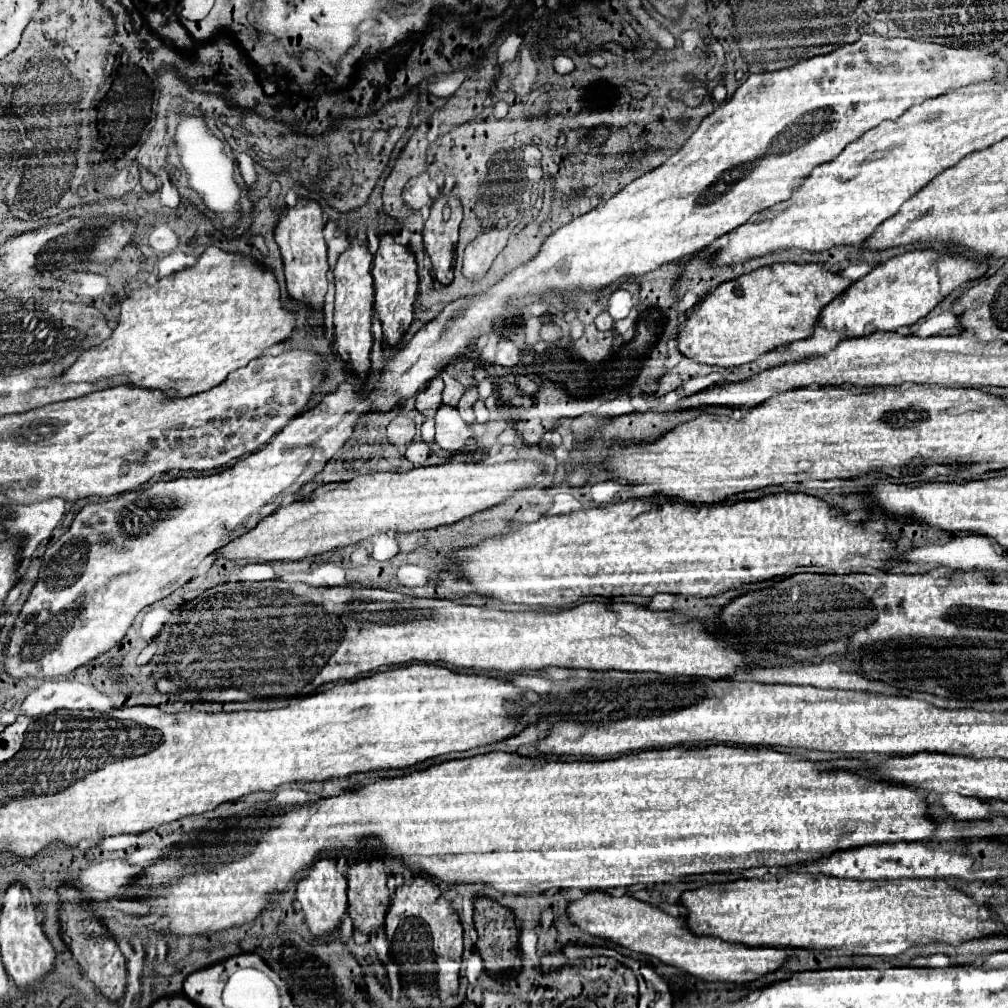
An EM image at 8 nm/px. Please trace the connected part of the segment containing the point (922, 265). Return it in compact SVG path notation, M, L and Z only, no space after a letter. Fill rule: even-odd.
M916 249L892 257L880 263L872 273L852 283L852 287L838 295L830 305L822 309L820 327L828 331L848 329L852 335L866 335L874 331L896 331L900 327L914 325L926 317L944 297L948 297L962 283L974 281L988 271L988 263L974 261L950 251Z

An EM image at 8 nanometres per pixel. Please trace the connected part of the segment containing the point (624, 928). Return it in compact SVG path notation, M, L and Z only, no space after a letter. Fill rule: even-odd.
M598 891L588 893L584 899L574 901L568 907L568 917L582 931L610 939L622 947L628 947L636 953L646 953L662 963L684 969L686 973L704 979L704 981L732 981L748 983L756 981L766 973L776 971L786 959L790 949L770 949L770 947L748 947L738 943L728 943L718 937L694 935L686 921L666 915L662 909L638 901L630 895L610 897Z

